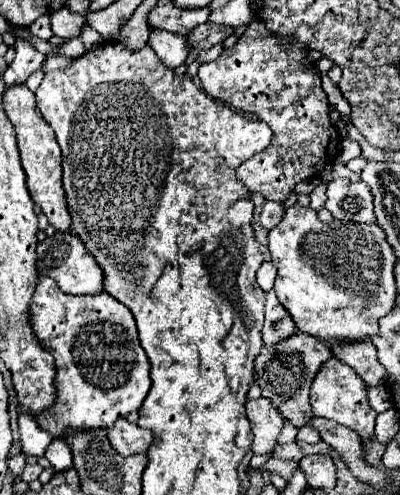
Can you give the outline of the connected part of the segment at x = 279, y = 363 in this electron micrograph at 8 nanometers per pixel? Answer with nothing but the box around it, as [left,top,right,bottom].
[254,334,332,428]

